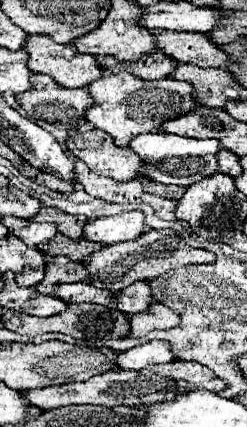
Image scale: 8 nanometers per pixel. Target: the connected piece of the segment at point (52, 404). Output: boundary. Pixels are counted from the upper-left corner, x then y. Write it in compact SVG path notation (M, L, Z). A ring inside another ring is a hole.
M173 361L167 365L151 365L139 371L123 371L113 369L103 375L95 375L89 381L83 383L67 383L67 385L51 385L43 389L31 389L23 391L27 403L33 407L39 407L41 411L65 407L65 405L103 405L103 407L117 407L117 405L147 405L147 403L159 403L175 399L179 393L187 393L193 389L207 389L207 391L219 391L225 383L217 379L207 367L195 363L195 361Z

